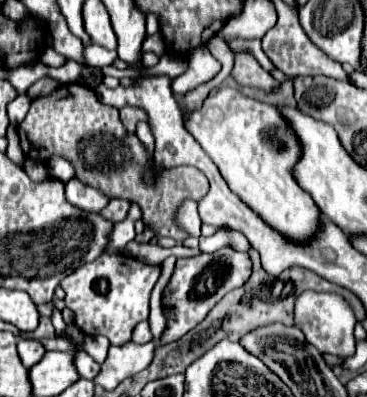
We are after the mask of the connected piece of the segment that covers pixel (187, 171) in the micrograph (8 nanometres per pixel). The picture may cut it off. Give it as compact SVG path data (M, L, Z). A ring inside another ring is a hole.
M65 84L49 96L31 100L31 108L17 130L25 158L39 160L43 164L55 156L65 158L73 164L75 178L79 182L109 194L109 198L123 198L139 204L145 226L149 226L157 238L169 236L181 242L189 236L177 228L173 216L185 198L199 200L207 194L209 182L205 174L191 166L177 166L177 170L155 168L149 150L137 136L133 140L133 136L125 130L119 110L105 106L91 88L81 84ZM145 170L157 172L155 184L145 182Z

